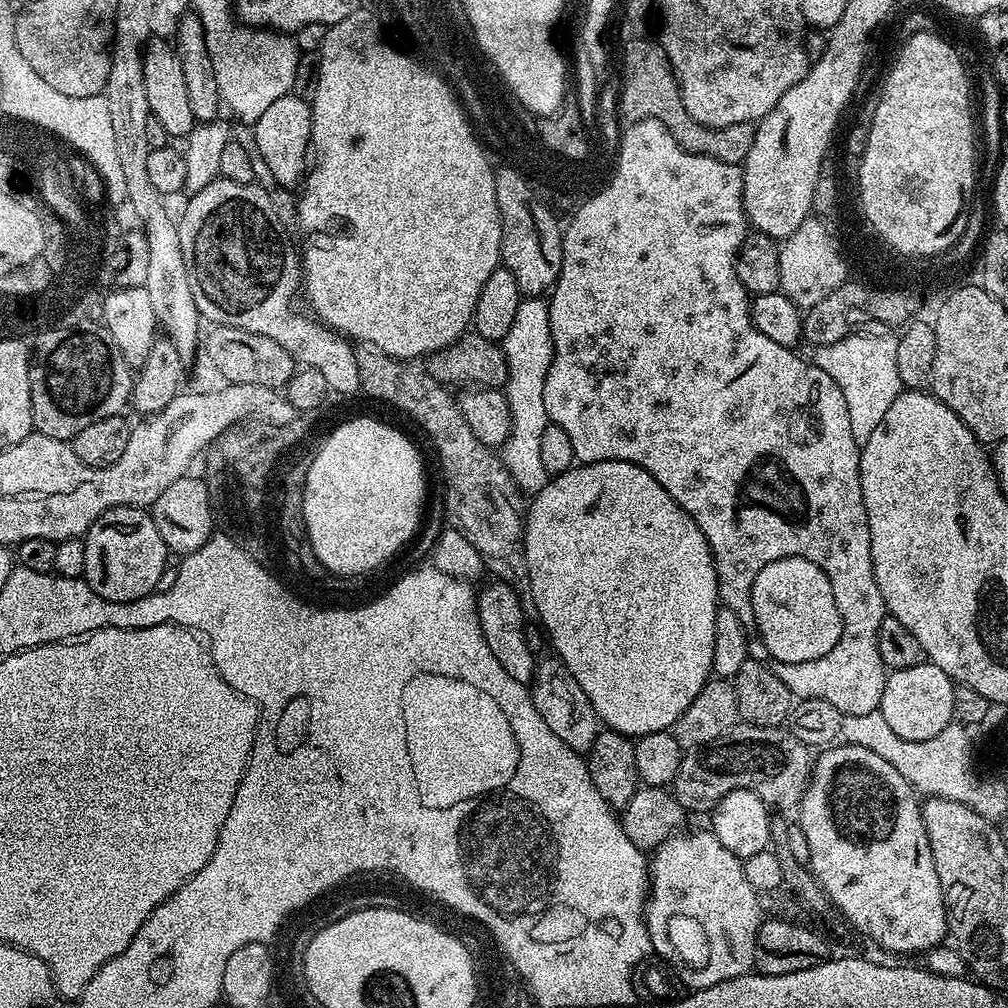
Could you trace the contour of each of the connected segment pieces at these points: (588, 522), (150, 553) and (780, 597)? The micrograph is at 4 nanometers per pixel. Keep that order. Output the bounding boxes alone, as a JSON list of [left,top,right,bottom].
[[522,460,718,738],[82,506,170,604],[751,556,844,664]]

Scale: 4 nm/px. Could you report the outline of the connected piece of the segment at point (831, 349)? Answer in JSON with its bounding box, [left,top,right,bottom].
[812,336,902,447]

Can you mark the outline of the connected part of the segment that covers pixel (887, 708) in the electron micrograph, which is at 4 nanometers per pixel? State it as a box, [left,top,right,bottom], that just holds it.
[879,662,954,740]

